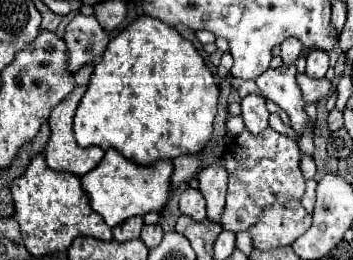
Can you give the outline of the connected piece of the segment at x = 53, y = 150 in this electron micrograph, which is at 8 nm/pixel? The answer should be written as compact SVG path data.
M87 63L83 65L77 73L75 73L75 81L77 81L77 87L73 93L69 93L69 97L65 97L53 111L51 111L51 117L49 117L49 127L51 127L51 139L47 143L47 149L45 149L45 161L51 169L55 171L67 171L67 173L73 173L77 177L83 177L85 173L89 173L93 167L99 165L101 157L103 157L103 149L99 147L79 147L75 137L73 137L73 129L71 129L71 123L73 123L73 117L75 117L75 109L81 101L81 97L85 95L87 91L87 85L89 85L89 79L93 75L93 63Z

